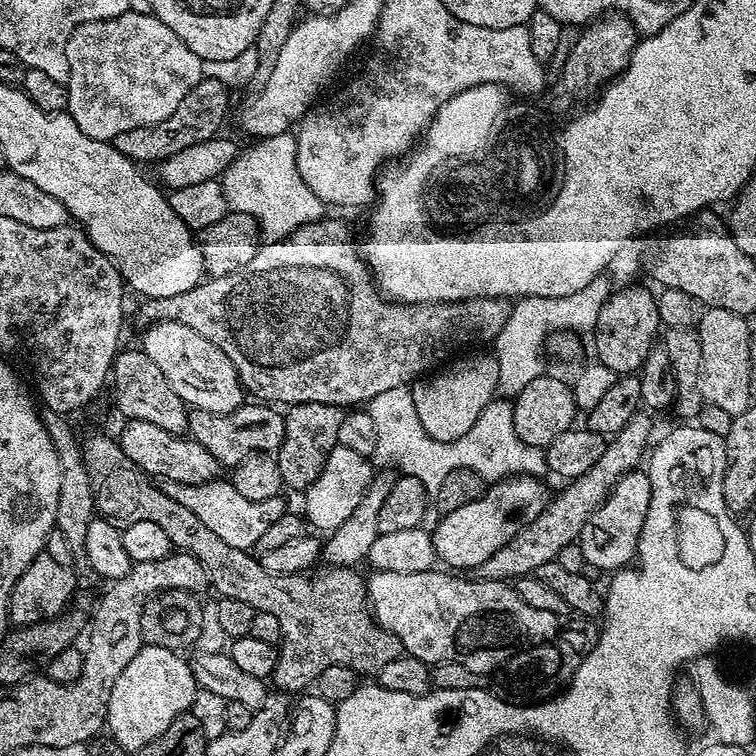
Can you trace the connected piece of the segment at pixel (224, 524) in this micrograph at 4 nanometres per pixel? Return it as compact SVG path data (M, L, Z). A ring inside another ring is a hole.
M217 478L205 484L179 484L173 480L165 480L162 487L166 494L170 494L170 498L174 498L174 502L182 502L182 506L192 511L213 534L218 534L222 542L235 548L255 549L262 533L273 522L278 522L278 518L286 515L280 496L266 498L262 502L250 502L250 498L242 498L242 494L234 490L231 479L228 478Z

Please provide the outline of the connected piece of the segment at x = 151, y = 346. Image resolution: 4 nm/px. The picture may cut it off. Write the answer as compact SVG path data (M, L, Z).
M159 320L148 329L142 350L156 363L158 370L166 374L166 382L174 386L174 394L178 394L189 409L201 408L214 414L230 414L245 403L246 389L240 383L234 362L230 362L230 358L226 358L226 354L222 354L210 338L202 338L198 330L190 330L190 326L177 320Z

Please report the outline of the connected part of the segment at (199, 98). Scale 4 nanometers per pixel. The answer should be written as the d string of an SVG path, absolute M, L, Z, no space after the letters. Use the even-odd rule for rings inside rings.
M201 78L194 90L178 102L178 110L170 114L162 122L154 126L138 126L138 130L130 130L126 134L118 134L111 140L111 144L118 150L118 154L126 154L126 158L135 160L137 165L152 164L167 159L172 154L194 146L195 143L206 143L215 137L224 124L224 115L228 112L228 95L230 89L219 80Z

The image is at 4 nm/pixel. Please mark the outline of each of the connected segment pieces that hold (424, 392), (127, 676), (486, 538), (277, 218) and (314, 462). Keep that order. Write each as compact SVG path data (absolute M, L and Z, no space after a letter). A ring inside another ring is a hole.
M492 352L474 353L455 357L445 366L413 381L410 391L414 408L429 439L448 443L464 437L481 416L485 406L495 399L500 384L500 360Z
M153 644L143 645L138 654L130 660L126 669L122 670L122 674L118 676L110 694L110 702L107 704L105 723L107 731L110 730L112 734L111 739L130 754L134 754L142 746L148 745L158 734L162 734L163 730L166 730L174 718L191 709L192 697L196 694L198 685L193 677L191 663L181 656L183 655L175 649Z
M509 476L493 483L474 502L443 513L432 534L437 561L452 570L474 570L492 554L498 554L518 530L522 530L548 505L550 491L543 479L534 476ZM468 568L468 569L464 569Z
M291 131L283 132L277 136L265 136L252 142L223 172L222 183L226 202L229 209L242 214L250 214L258 225L258 232L265 241L285 240L296 228L306 226L315 220L323 220L326 216L326 205L302 182L302 174L298 174L298 162L296 161L296 138Z
M322 402L294 404L284 412L284 437L274 455L285 489L293 488L298 494L303 493L322 473L330 452L338 445L338 426L342 426L344 415L344 408Z

